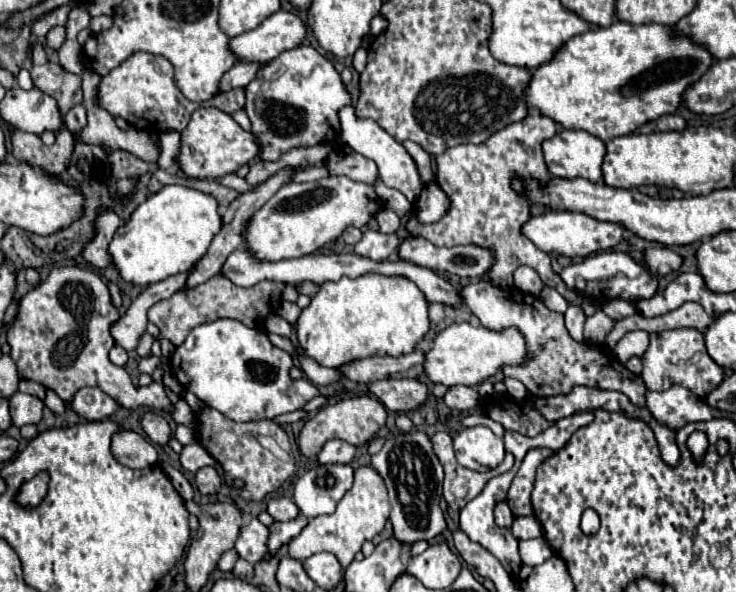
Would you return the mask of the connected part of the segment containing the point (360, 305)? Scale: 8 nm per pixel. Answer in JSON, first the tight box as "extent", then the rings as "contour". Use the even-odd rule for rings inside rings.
{"extent":[296,273,428,369],"contour":[[[366,273],[356,279],[342,277],[340,281],[324,283],[312,297],[312,303],[302,309],[296,323],[302,353],[334,369],[346,361],[370,355],[398,357],[412,353],[428,329],[428,301],[416,283],[406,277],[386,277],[380,273]]]}

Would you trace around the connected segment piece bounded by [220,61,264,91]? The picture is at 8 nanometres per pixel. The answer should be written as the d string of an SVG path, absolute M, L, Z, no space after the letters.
M236 61L236 65L224 73L222 81L220 81L220 91L230 91L234 87L246 87L254 77L256 71L264 67L262 63L240 63Z

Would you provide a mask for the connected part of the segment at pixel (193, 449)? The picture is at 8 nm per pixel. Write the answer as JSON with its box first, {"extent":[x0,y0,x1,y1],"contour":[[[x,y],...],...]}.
{"extent":[180,443,216,473],"contour":[[[190,443],[190,445],[184,445],[182,453],[180,453],[180,465],[184,467],[184,471],[190,471],[190,473],[196,473],[198,469],[206,467],[206,465],[214,465],[216,461],[212,459],[212,455],[200,445],[200,443]]]}

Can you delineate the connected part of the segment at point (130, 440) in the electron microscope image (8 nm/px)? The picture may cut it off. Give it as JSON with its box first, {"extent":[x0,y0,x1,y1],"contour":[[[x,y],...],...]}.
{"extent":[112,431,158,469],"contour":[[[122,431],[122,433],[114,435],[112,453],[122,465],[132,467],[132,469],[152,467],[158,461],[156,449],[134,431]]]}

